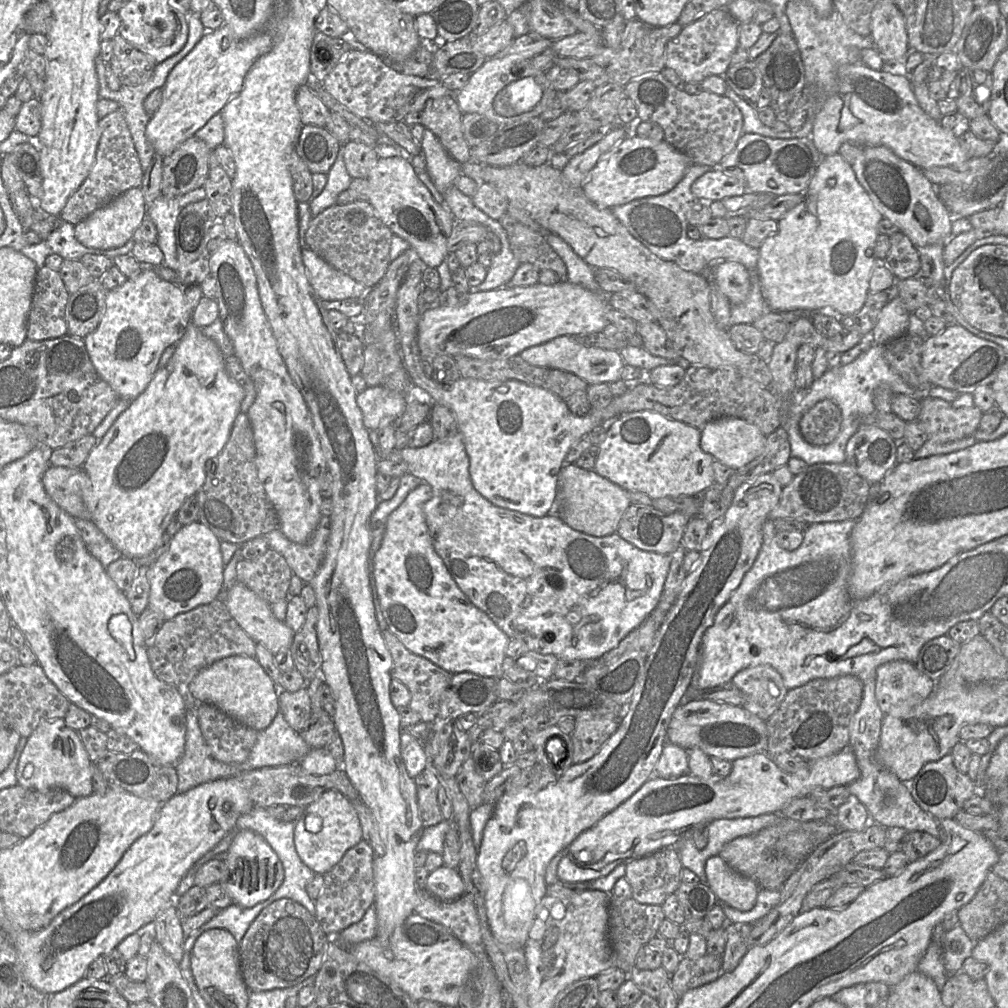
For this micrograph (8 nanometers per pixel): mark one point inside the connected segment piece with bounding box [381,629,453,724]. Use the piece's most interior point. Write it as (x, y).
(426, 682)

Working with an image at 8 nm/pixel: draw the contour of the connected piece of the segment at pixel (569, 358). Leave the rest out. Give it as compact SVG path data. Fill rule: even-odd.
M560 336L544 344L523 350L520 357L533 366L564 370L577 375L588 385L611 383L620 380L625 365L620 353L615 350L606 350L595 347L586 347L579 343L575 337Z

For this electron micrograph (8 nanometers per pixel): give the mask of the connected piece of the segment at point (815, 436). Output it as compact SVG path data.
M824 399L808 409L800 419L799 429L804 440L814 446L831 443L840 431L842 413L832 400Z

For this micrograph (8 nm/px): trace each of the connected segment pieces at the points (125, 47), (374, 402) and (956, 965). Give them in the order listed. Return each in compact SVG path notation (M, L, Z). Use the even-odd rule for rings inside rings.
M121 35L113 38L110 66L122 86L134 87L146 83L153 75L156 62L142 53Z
M384 385L368 386L357 393L356 403L362 412L363 424L376 431L385 423L396 421L405 411L407 398Z
M960 925L945 932L941 939L941 945L931 941L924 956L918 964L918 971L931 978L941 991L949 976L956 972L962 972L964 961L971 957L975 943L967 936ZM954 942L962 944L959 953L951 950Z

